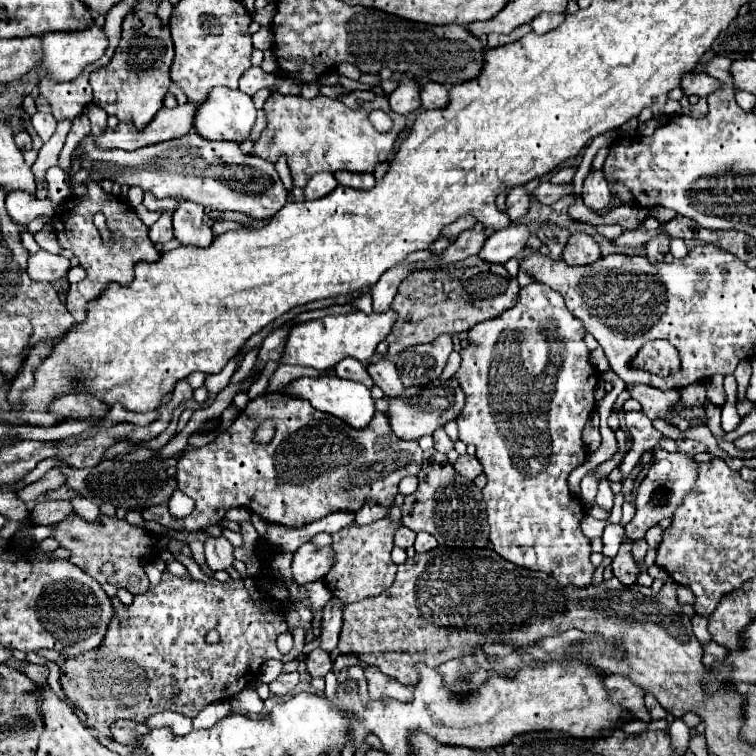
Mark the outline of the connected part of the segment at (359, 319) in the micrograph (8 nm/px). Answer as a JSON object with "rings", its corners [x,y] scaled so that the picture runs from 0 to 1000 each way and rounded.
{"rings":[[[516,406],[513,411],[505,411],[505,414],[492,411],[487,417],[479,411],[468,411],[458,417],[431,417],[426,422],[394,427],[386,433],[381,443],[378,462],[370,478],[381,483],[402,483],[402,485],[415,485],[415,488],[442,485],[455,472],[468,472],[484,480],[495,470],[497,456],[508,451],[511,443],[519,438],[521,425],[524,425],[524,411],[519,411]]]}

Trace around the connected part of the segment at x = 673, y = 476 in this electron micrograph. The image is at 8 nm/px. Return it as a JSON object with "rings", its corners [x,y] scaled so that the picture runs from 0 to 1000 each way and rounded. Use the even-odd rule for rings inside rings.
{"rings":[[[868,589],[862,618],[841,652],[841,663],[839,663],[841,681],[831,694],[825,694],[828,713],[833,716],[849,713],[860,697],[870,694],[870,689],[889,684],[892,676],[905,663],[905,657],[915,649],[915,642],[921,639],[921,628],[923,628],[923,612],[918,610],[918,599],[884,599]]]}

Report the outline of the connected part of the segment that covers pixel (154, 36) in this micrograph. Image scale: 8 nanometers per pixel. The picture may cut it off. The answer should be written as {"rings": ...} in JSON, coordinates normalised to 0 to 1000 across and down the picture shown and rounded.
{"rings":[[[177,15],[161,30],[161,52],[148,81],[119,99],[124,118],[124,136],[143,152],[153,152],[161,163],[175,163],[180,171],[190,171],[206,149],[214,144],[214,131],[225,115],[225,86],[230,78],[230,62],[222,36],[214,36],[212,25],[201,17]]]}

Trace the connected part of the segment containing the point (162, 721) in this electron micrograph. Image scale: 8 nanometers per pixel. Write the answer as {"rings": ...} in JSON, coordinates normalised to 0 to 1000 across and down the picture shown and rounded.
{"rings":[[[233,940],[206,943],[206,946],[196,948],[190,956],[193,956],[196,962],[217,962],[217,959],[222,959],[222,962],[228,962],[228,967],[230,967],[233,972],[246,972],[246,970],[251,970],[251,964],[254,964],[254,951],[251,951],[251,948],[241,948],[241,946],[233,943]]]}

